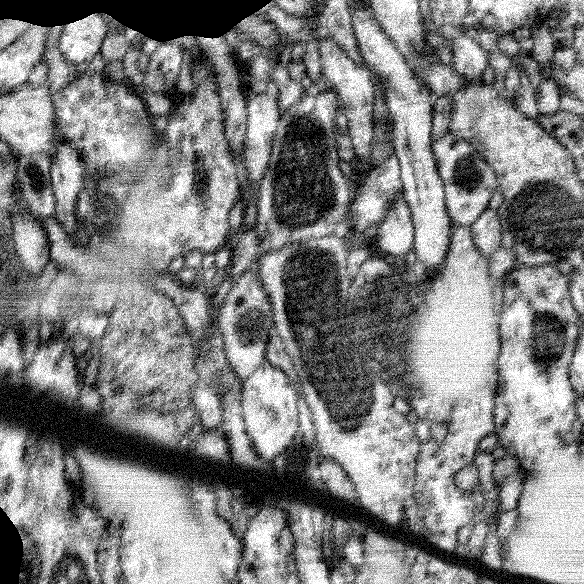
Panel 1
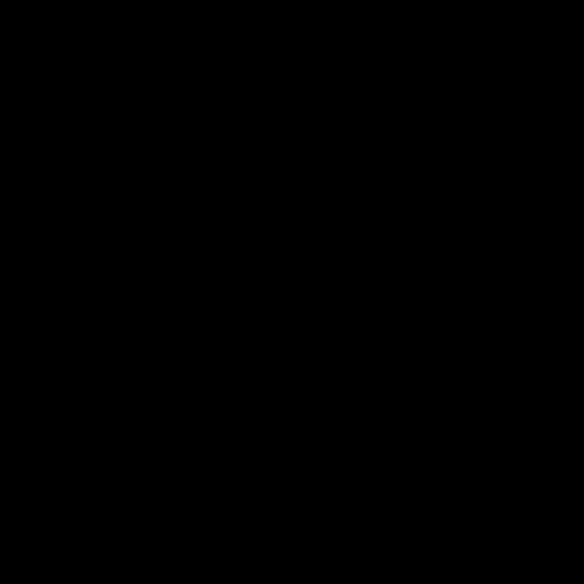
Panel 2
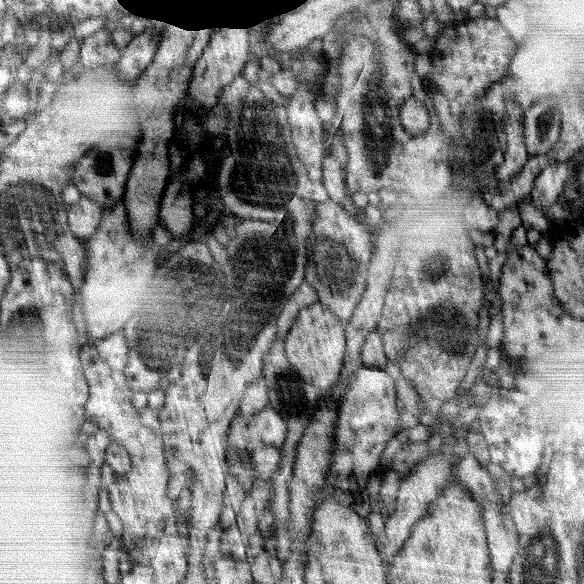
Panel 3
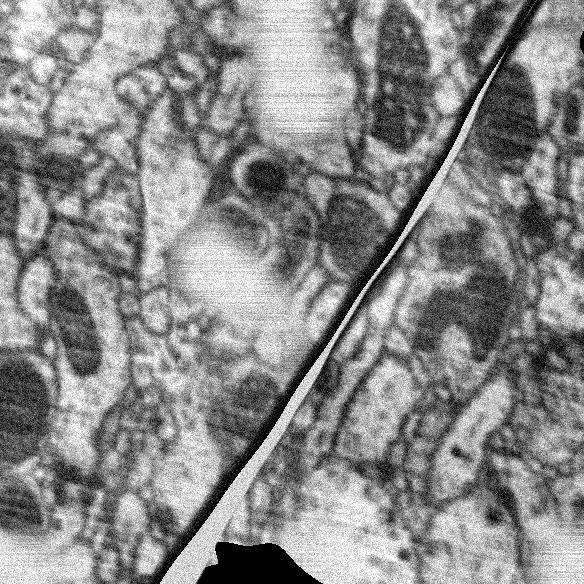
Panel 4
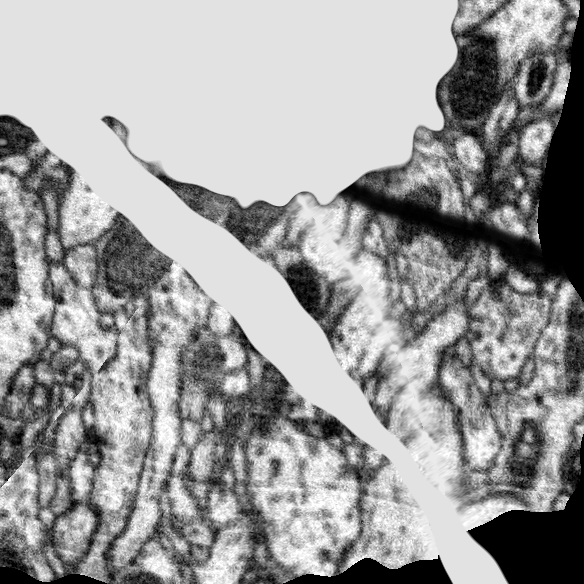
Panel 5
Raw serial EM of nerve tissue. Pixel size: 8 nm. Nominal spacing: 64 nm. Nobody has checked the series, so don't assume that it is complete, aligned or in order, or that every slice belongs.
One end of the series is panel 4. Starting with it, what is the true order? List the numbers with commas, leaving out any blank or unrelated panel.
4, 5, 3, 1

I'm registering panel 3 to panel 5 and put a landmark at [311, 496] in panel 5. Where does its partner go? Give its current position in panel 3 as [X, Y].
[344, 570]

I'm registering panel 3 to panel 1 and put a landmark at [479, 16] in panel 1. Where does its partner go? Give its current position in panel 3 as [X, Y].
[83, 13]

